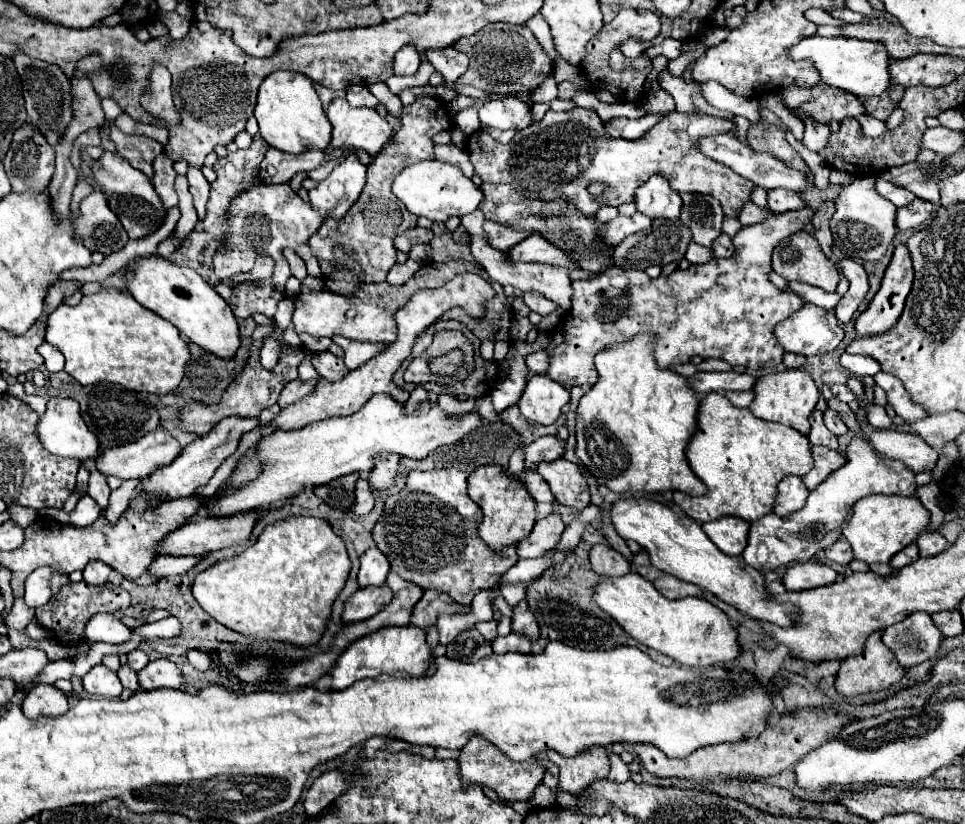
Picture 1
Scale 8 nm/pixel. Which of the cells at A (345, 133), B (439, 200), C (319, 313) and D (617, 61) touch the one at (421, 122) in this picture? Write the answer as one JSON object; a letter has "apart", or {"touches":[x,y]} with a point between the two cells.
{"A":{"touches":[384,146]},"B":{"touches":[396,195]},"C":{"touches":[374,282]},"D":"apart"}

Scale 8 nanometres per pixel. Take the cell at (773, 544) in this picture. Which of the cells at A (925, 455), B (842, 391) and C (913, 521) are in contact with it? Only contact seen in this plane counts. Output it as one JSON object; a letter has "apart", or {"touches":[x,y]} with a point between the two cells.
{"A":{"touches":[889,457]},"B":{"touches":[840,399]},"C":{"touches":[871,495]}}

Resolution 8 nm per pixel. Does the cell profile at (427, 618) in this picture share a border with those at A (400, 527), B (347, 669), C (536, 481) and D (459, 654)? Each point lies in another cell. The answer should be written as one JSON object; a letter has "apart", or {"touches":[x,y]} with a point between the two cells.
{"A":{"touches":[448,595]},"B":{"touches":[418,627]},"C":"apart","D":"apart"}

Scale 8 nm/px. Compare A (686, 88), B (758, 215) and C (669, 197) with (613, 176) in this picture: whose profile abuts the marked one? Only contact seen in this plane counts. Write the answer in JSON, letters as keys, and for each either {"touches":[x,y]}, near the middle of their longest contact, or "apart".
{"A":{"touches":[687,114]},"B":{"touches":[741,207]},"C":{"touches":[662,177]}}

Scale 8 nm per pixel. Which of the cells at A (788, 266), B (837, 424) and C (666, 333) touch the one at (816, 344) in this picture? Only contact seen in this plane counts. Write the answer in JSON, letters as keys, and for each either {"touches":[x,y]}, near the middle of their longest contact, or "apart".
{"A":"apart","B":"apart","C":{"touches":[781,321]}}

